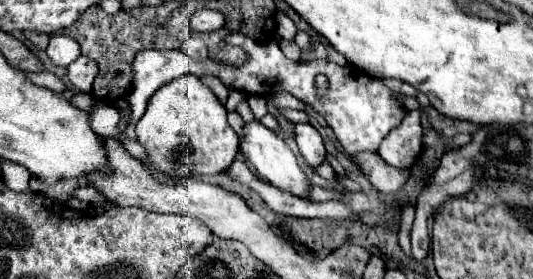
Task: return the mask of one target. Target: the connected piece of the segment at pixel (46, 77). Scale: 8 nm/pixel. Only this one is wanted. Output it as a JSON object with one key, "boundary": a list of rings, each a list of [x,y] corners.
{"boundary":[[[28,72],[28,78],[30,78],[34,84],[38,84],[38,86],[50,88],[52,92],[64,92],[64,90],[66,90],[64,82],[62,82],[56,74],[52,74],[52,72],[42,72],[42,74],[32,74],[32,72]]]}

